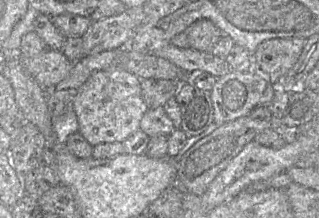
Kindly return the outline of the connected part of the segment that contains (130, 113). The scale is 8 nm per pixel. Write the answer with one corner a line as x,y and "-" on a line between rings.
115,67
97,71
79,88
71,101
71,106
77,116
78,132
92,145
100,143
123,142
139,129
140,121
148,110
142,97
141,79
124,69

